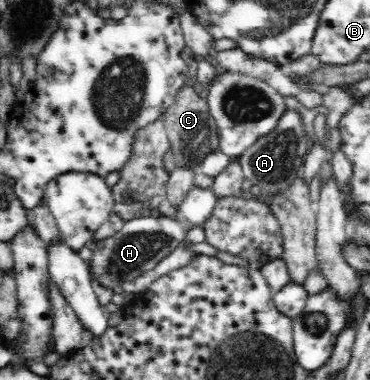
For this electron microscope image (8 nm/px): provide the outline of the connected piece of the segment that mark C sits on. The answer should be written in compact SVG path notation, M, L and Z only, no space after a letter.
M182 86L176 94L175 102L165 112L163 117L165 130L168 134L170 149L174 154L177 167L187 167L198 170L200 162L212 152L219 149L219 133L215 119L209 113L206 98L201 98L193 87Z

